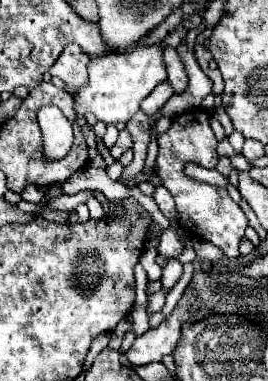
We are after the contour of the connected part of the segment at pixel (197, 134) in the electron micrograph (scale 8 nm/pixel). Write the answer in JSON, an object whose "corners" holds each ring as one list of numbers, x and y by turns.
{"corners":[[205,110,185,112,171,120,171,128,159,138,159,156,157,156,157,176,163,180,165,188,171,192,179,212,179,226,191,234,201,236,203,240,221,248,227,258,239,256,239,242,245,236,247,216,239,208,239,204,229,196,225,188,211,186,199,180,189,178,183,170,185,164,193,162,203,168,215,168,217,164,217,140,209,126,209,114]]}

